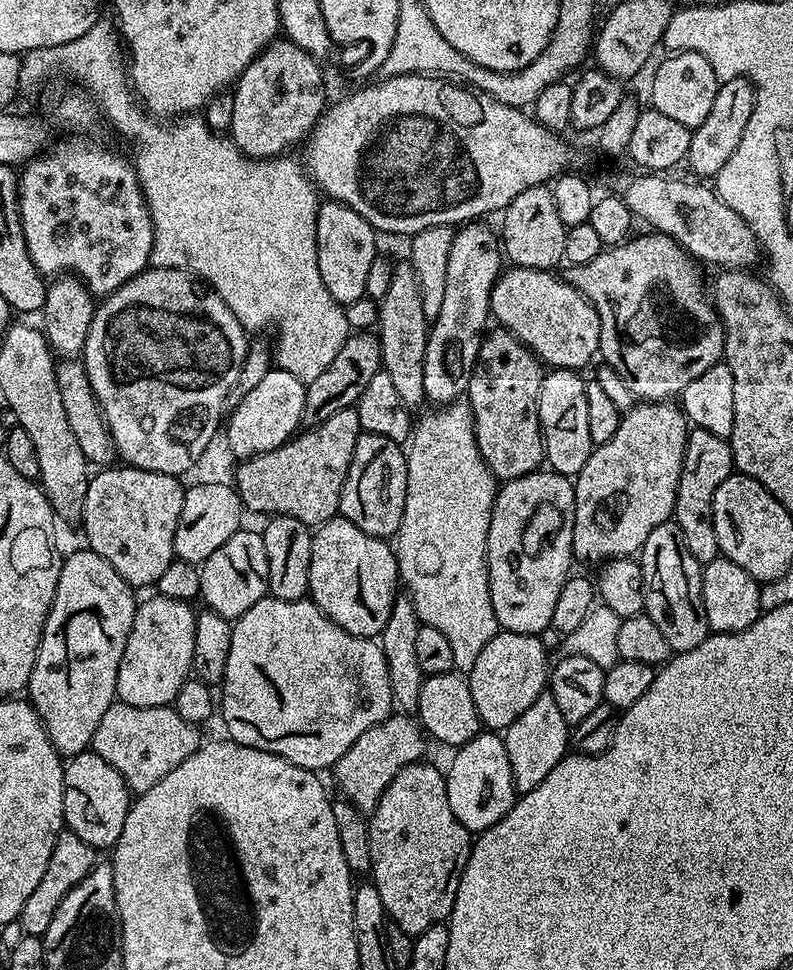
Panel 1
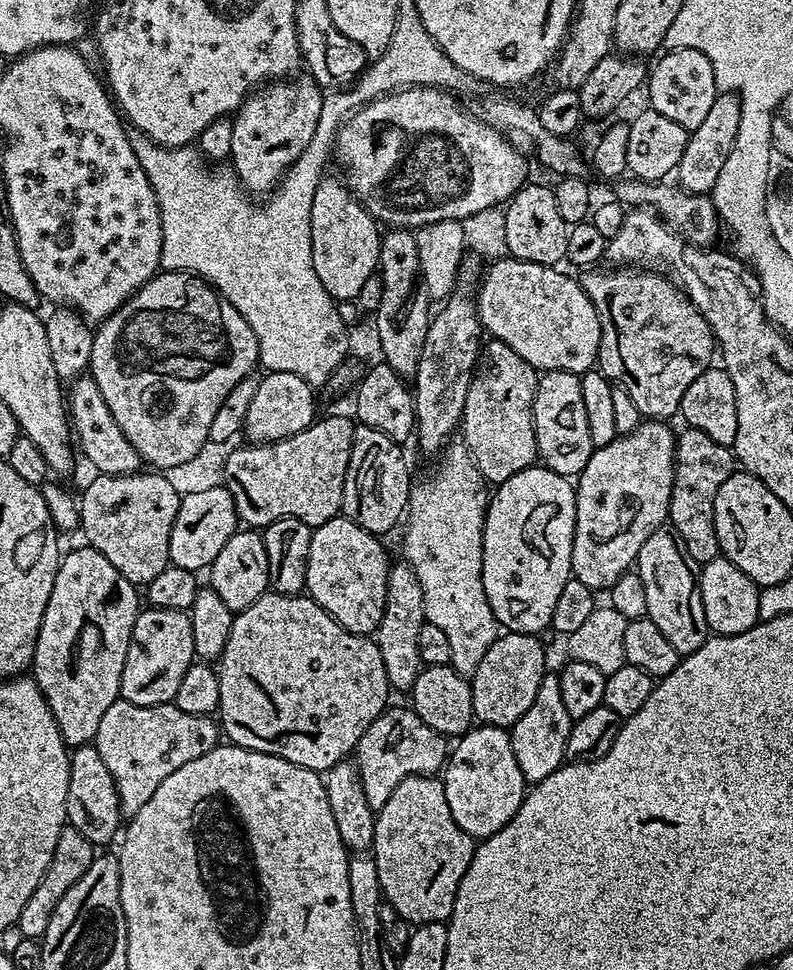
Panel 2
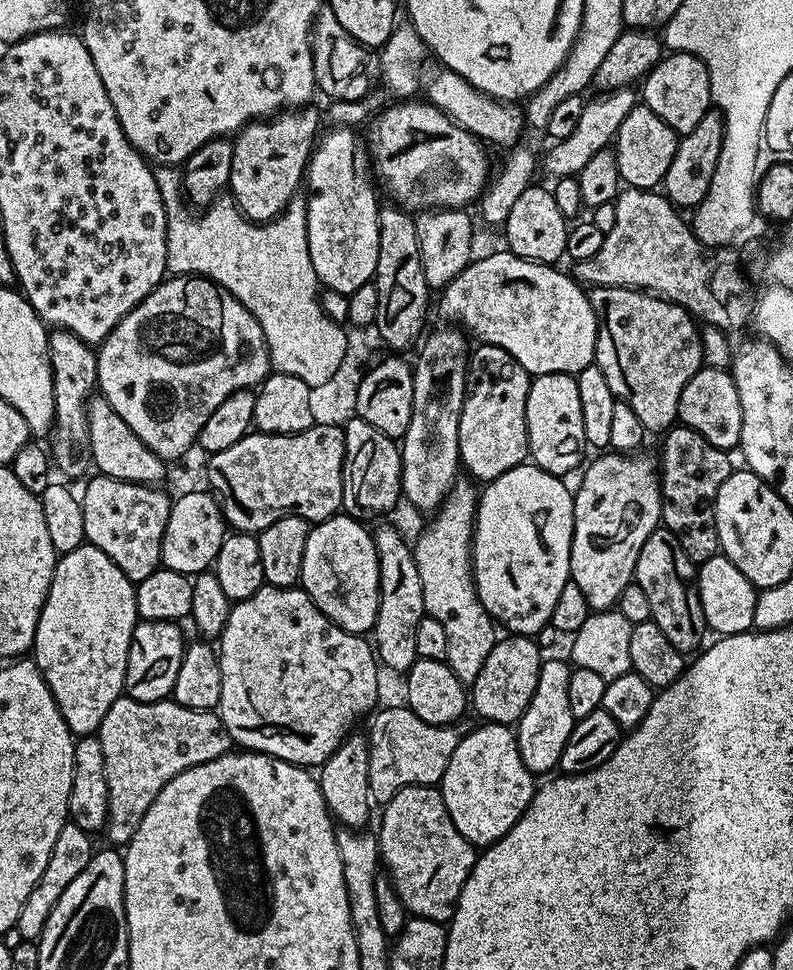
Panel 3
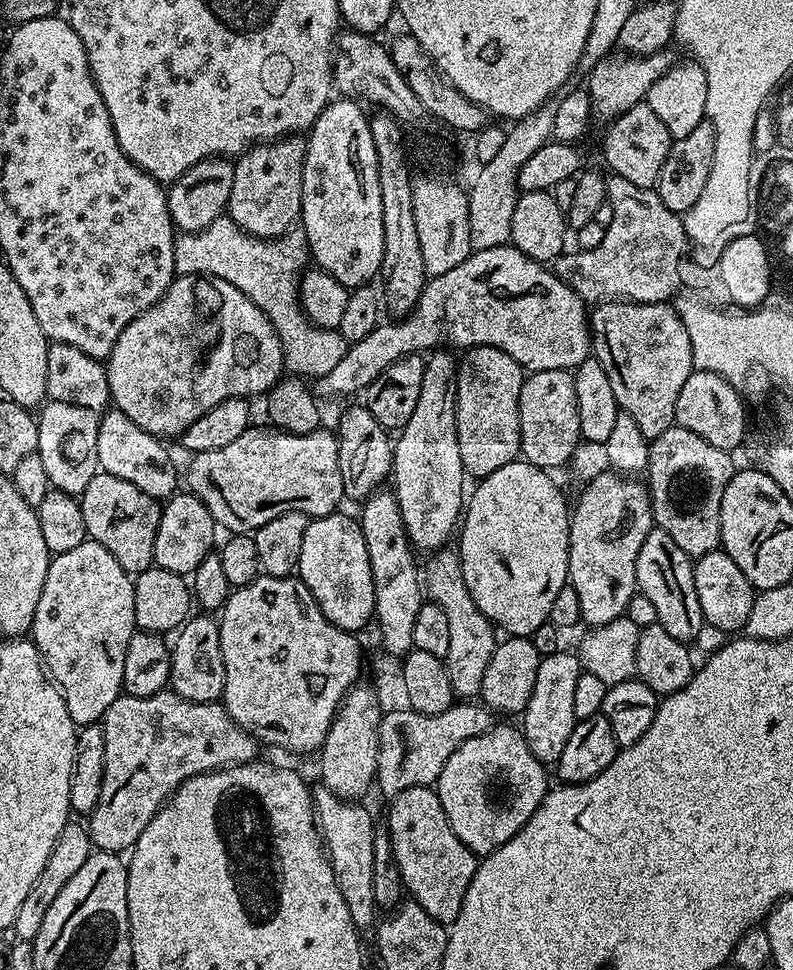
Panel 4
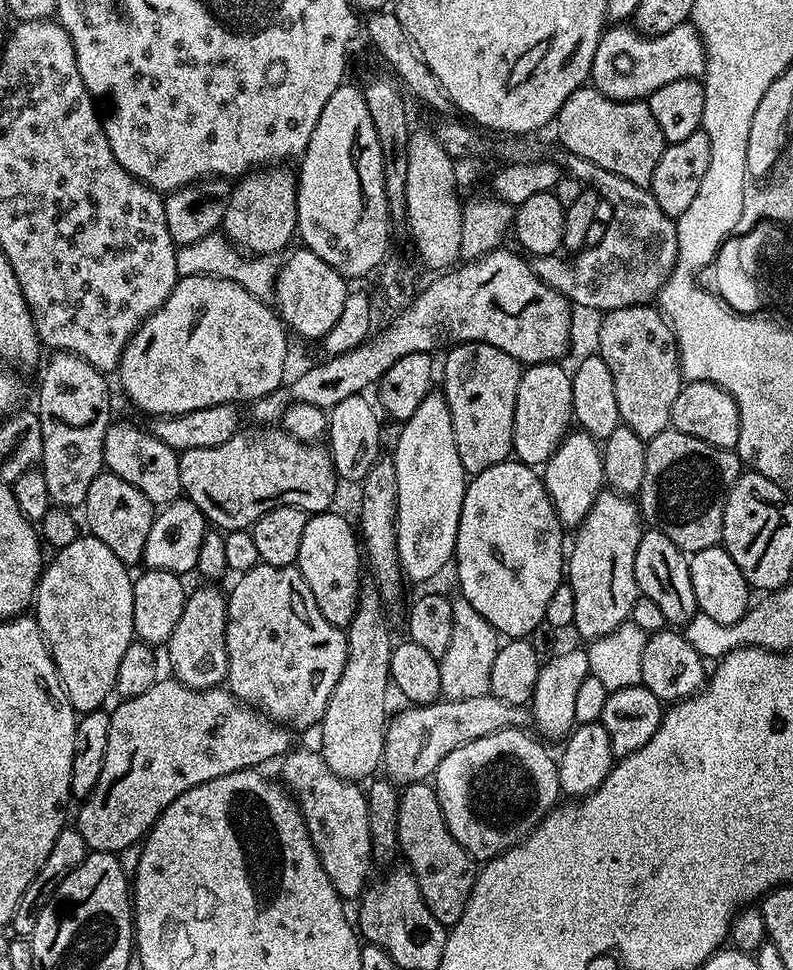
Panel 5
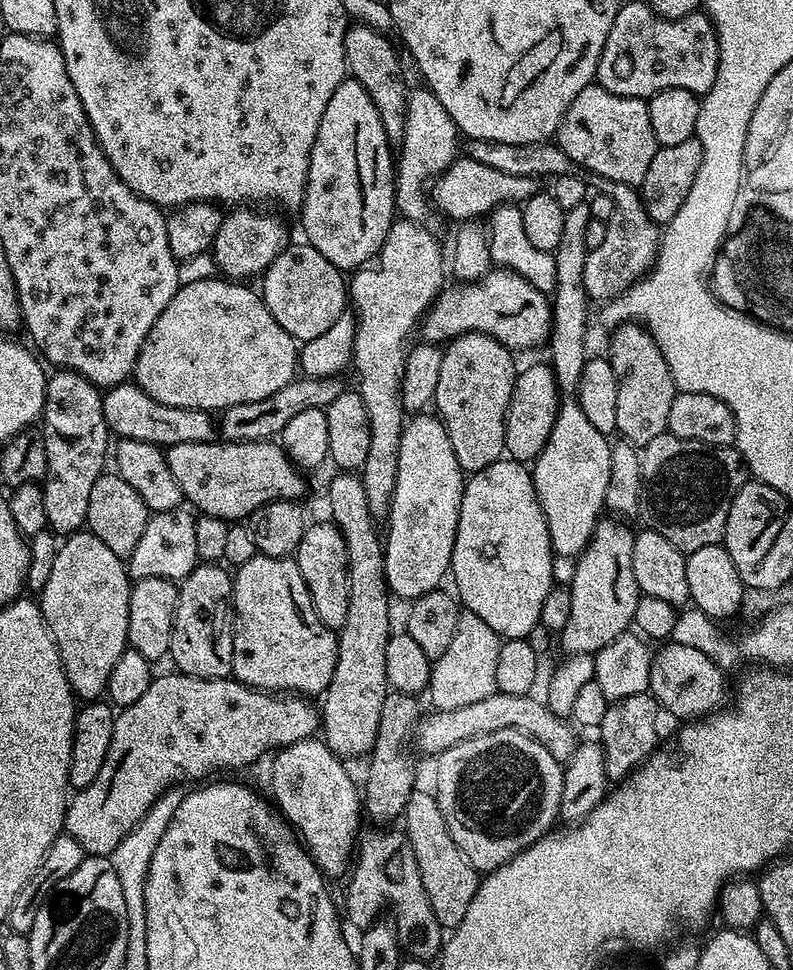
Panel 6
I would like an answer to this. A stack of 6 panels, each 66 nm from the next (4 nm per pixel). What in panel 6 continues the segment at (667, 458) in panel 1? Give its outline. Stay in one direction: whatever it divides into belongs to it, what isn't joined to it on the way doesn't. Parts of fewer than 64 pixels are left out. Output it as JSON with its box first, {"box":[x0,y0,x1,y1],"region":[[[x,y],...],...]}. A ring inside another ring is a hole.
{"box":[558,518,642,654],"region":[[[604,518],[597,523],[590,542],[575,561],[576,569],[570,579],[570,618],[558,633],[565,653],[595,654],[633,627],[634,610],[642,595],[636,585],[632,561],[636,537],[622,525],[615,524],[620,522],[612,520]]]}

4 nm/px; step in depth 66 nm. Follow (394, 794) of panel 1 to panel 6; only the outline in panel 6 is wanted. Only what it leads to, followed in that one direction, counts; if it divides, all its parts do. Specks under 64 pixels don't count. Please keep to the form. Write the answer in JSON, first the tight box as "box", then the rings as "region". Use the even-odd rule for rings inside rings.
{"box":[402,790,481,929],"region":[[[417,790],[410,794],[410,802],[406,802],[402,817],[403,823],[402,831],[408,837],[410,850],[414,850],[422,886],[426,886],[426,898],[430,898],[430,906],[441,928],[454,929],[466,915],[470,898],[474,898],[480,885],[481,873],[477,872],[476,867],[462,854],[458,842],[450,838],[450,826],[446,826],[446,818],[442,818],[442,810],[431,791]]]}

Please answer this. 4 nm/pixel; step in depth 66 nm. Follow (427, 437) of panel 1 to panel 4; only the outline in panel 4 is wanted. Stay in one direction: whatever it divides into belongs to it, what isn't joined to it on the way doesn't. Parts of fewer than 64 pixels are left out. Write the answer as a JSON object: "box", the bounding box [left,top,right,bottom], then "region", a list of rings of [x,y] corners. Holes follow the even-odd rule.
{"box":[422,546,498,698],"region":[[[445,546],[438,552],[431,553],[432,560],[426,564],[422,580],[426,585],[426,596],[429,601],[442,606],[450,625],[450,650],[446,657],[446,667],[453,693],[460,698],[479,697],[482,690],[482,676],[498,643],[498,632],[492,621],[474,606],[474,598],[466,590],[466,578],[462,578],[460,553]]]}

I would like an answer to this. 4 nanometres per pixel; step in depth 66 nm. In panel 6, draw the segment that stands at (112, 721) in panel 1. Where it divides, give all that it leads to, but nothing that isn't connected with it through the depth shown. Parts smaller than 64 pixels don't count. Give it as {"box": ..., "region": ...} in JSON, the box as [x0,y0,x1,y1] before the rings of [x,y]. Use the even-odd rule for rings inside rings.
{"box":[64,670,322,857],"region":[[[175,670],[169,672],[169,676],[157,675],[153,679],[152,685],[146,690],[146,694],[142,694],[142,698],[138,698],[138,702],[134,702],[130,706],[126,706],[116,712],[114,738],[110,738],[110,750],[106,750],[106,762],[102,762],[102,770],[98,770],[98,778],[94,778],[94,782],[90,782],[90,786],[79,789],[68,801],[68,809],[64,815],[64,832],[70,838],[74,838],[74,842],[78,842],[78,846],[82,846],[82,850],[87,855],[110,857],[115,847],[142,822],[143,816],[154,806],[155,800],[173,786],[180,786],[176,784],[184,784],[187,780],[201,779],[200,781],[203,781],[205,778],[208,778],[203,778],[203,776],[208,776],[211,772],[218,771],[219,768],[244,768],[247,764],[254,763],[259,756],[266,755],[265,757],[267,757],[273,750],[279,750],[290,746],[294,742],[302,742],[303,740],[315,737],[318,729],[321,727],[322,716],[318,711],[317,705],[315,708],[312,705],[315,703],[309,702],[299,694],[261,692],[260,689],[251,688],[249,684],[243,684],[241,680],[235,678],[207,680],[206,678],[187,676],[184,672],[177,672]]]}

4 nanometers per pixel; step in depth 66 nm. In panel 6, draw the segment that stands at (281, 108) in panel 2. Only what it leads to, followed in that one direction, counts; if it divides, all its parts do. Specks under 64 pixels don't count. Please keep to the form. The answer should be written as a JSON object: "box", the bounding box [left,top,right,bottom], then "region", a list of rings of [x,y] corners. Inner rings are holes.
{"box":[210,206,290,282],"region":[[[236,206],[225,215],[222,226],[218,226],[218,234],[214,238],[210,249],[210,255],[216,261],[216,267],[227,279],[233,282],[244,282],[249,278],[247,276],[259,277],[268,269],[270,262],[282,254],[282,250],[288,247],[290,237],[288,237],[288,228],[276,216],[271,216],[268,210],[257,210],[252,206]]]}

